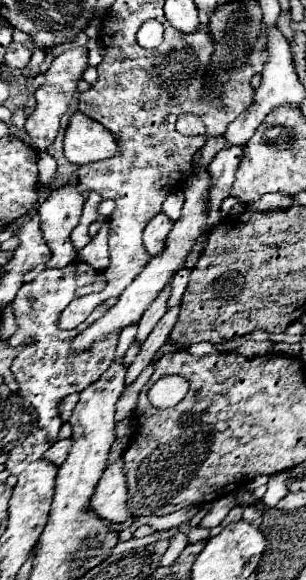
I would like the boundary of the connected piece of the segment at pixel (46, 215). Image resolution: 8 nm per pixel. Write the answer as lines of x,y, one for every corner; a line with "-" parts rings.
74,184
52,188
50,196
38,208
44,240
52,250
52,260
46,264
46,268
66,266
76,258
76,250
70,244
70,232
78,226
82,208
84,196

